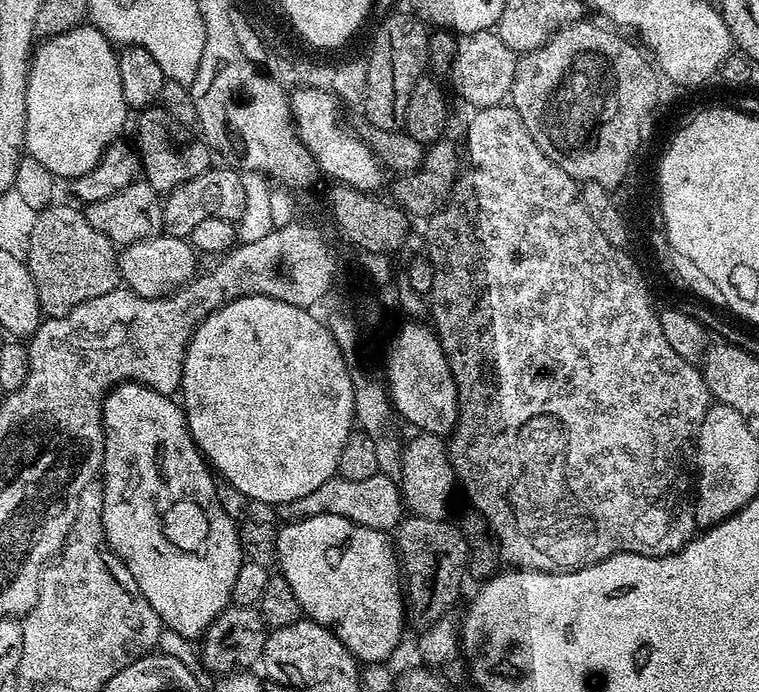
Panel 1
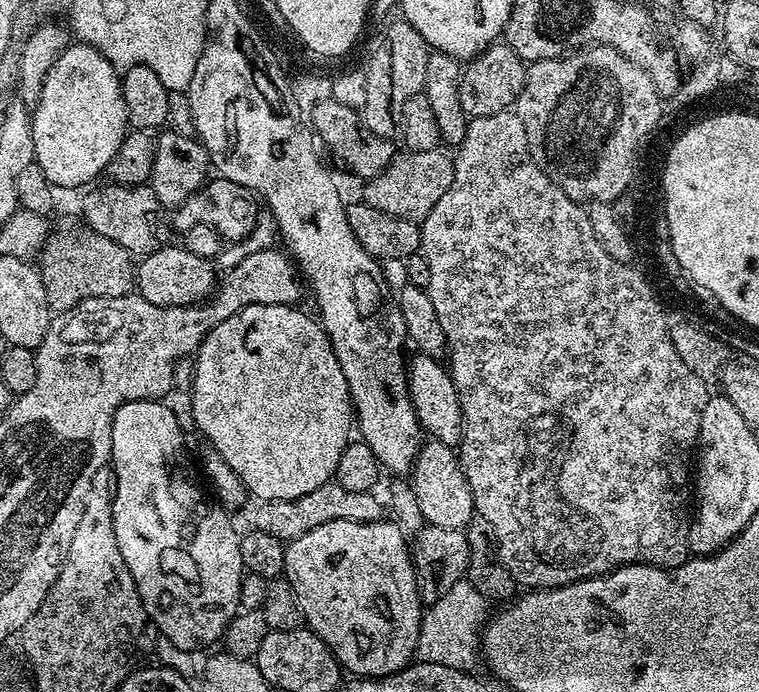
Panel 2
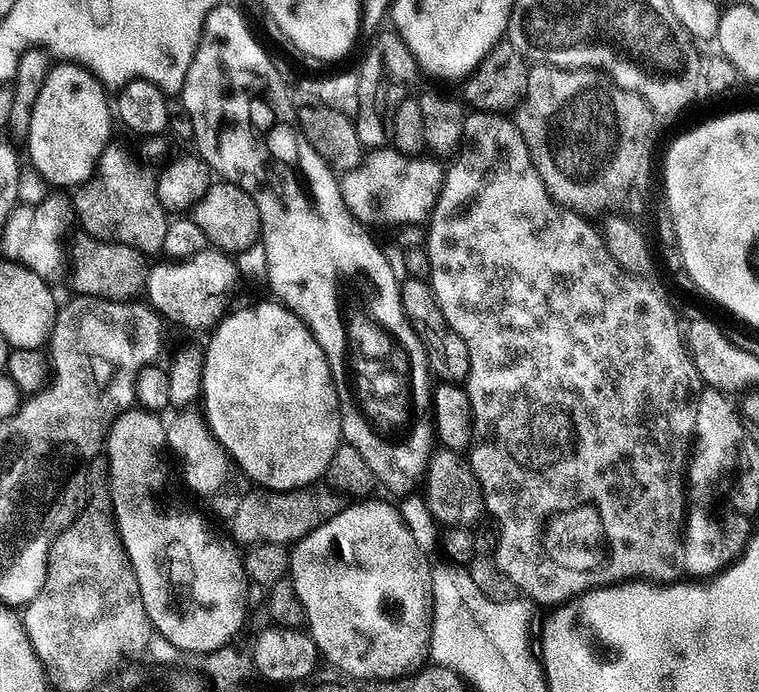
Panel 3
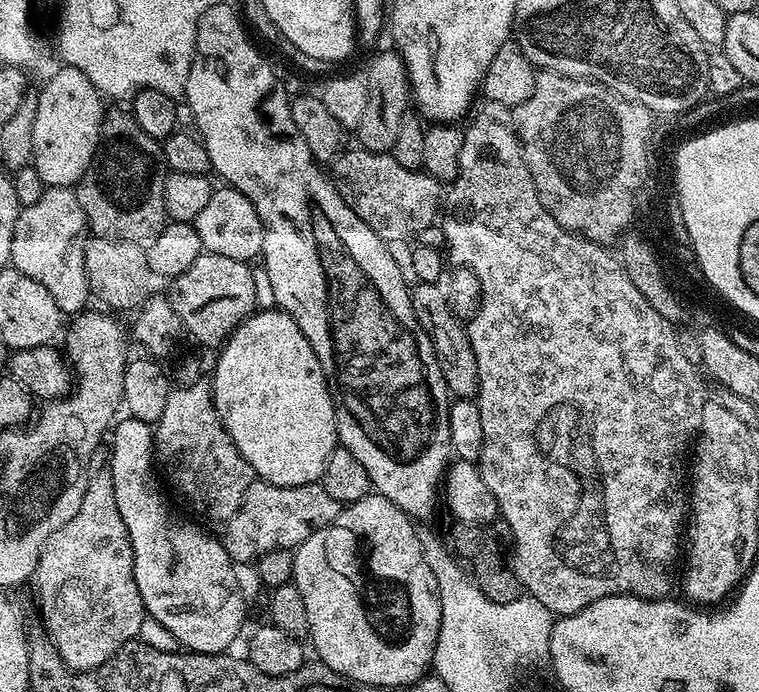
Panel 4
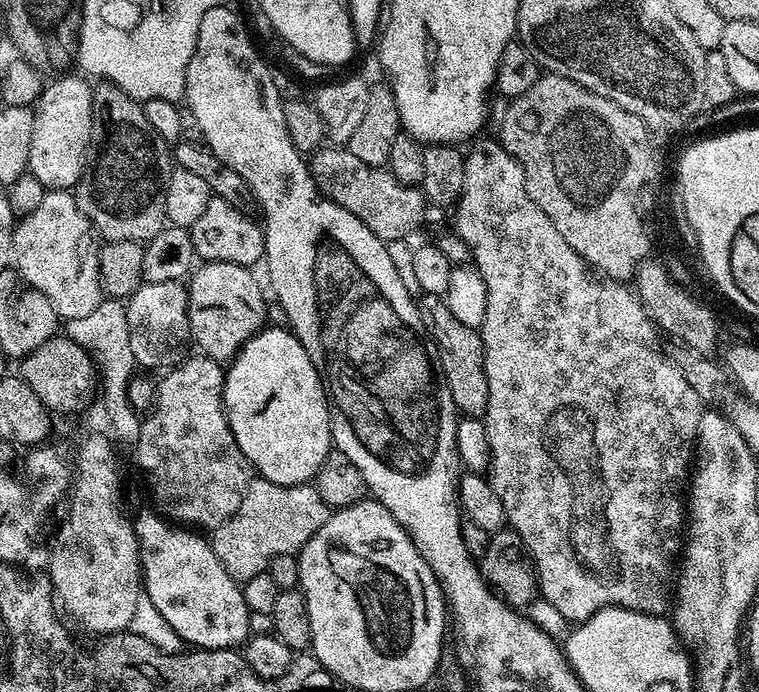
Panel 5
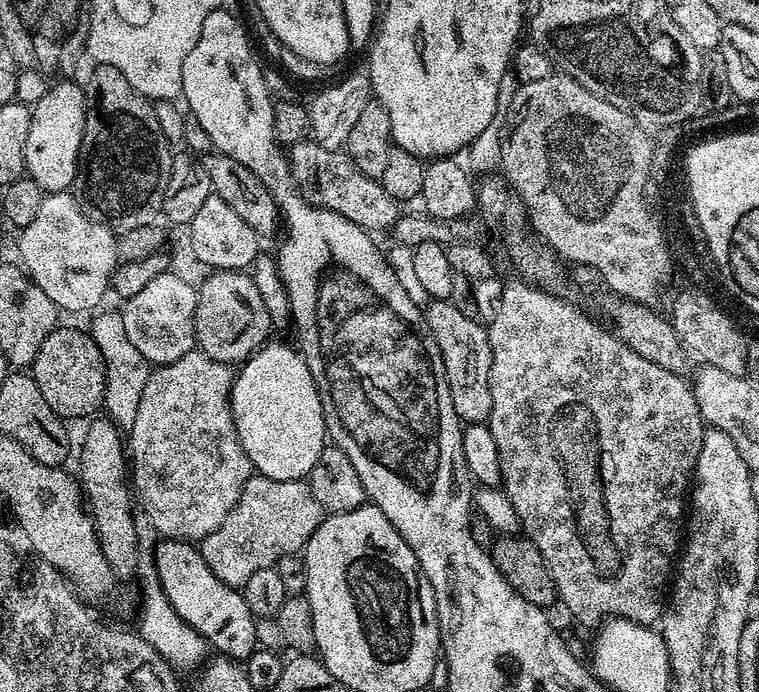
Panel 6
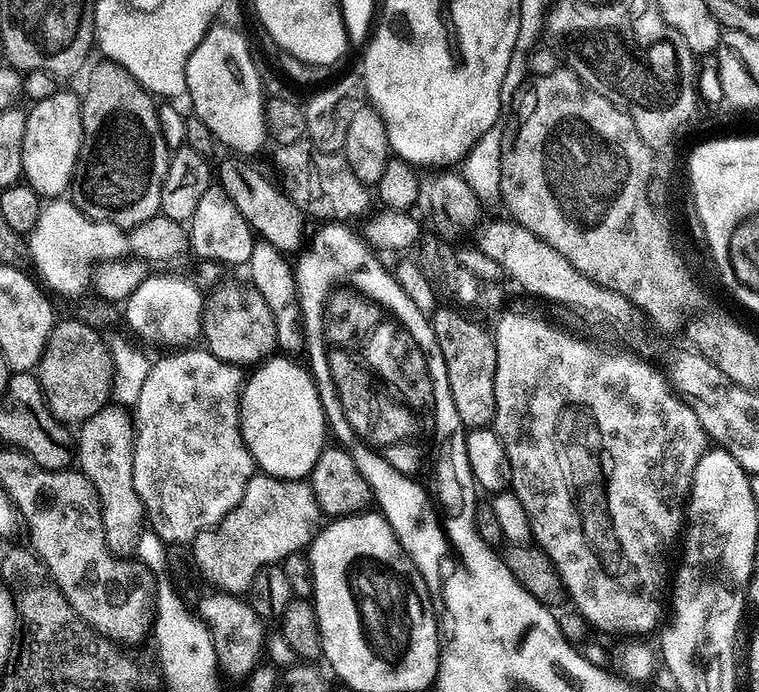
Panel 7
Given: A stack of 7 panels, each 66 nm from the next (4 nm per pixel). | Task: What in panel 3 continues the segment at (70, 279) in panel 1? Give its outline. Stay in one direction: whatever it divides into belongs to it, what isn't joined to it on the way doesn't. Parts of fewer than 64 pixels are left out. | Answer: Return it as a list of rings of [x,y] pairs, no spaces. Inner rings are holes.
[[[87,234],[72,244],[70,250],[70,274],[72,270],[72,292],[82,296],[97,296],[103,300],[131,300],[144,291],[149,265],[144,264],[145,253],[125,244],[111,244]]]

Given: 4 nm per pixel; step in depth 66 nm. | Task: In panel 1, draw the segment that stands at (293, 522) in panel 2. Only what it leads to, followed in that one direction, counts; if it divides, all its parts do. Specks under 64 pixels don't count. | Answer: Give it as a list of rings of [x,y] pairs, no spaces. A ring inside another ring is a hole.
[[[339,474],[331,476],[318,490],[306,494],[306,498],[298,498],[286,506],[289,521],[301,520],[307,516],[318,514],[334,514],[346,518],[355,524],[366,526],[370,530],[378,530],[389,534],[395,533],[396,527],[406,516],[406,503],[400,494],[399,483],[382,475],[374,475],[362,482],[350,482],[350,478],[342,478]]]

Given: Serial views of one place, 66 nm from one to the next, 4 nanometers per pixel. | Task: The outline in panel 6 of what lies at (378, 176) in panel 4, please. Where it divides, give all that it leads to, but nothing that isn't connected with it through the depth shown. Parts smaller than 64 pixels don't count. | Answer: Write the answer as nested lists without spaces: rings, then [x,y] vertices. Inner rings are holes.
[[[311,138],[300,140],[287,149],[288,166],[292,169],[292,179],[300,193],[313,208],[325,208],[342,214],[359,228],[391,229],[402,215],[401,205],[382,187],[379,179],[362,174],[358,166],[348,157],[347,151],[326,150]]]

